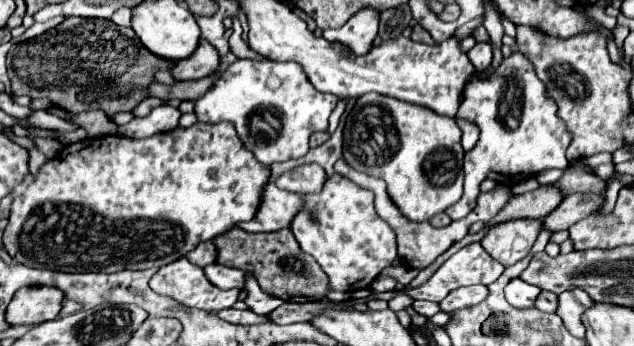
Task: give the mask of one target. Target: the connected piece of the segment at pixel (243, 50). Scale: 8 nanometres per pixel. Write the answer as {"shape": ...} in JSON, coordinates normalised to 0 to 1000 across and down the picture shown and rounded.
{"shape":[[[368,46],[366,55],[366,84],[368,95],[361,110],[361,136],[363,147],[371,156],[379,171],[399,171],[399,173],[420,173],[418,165],[399,150],[391,124],[382,116],[382,75],[374,46]]]}

